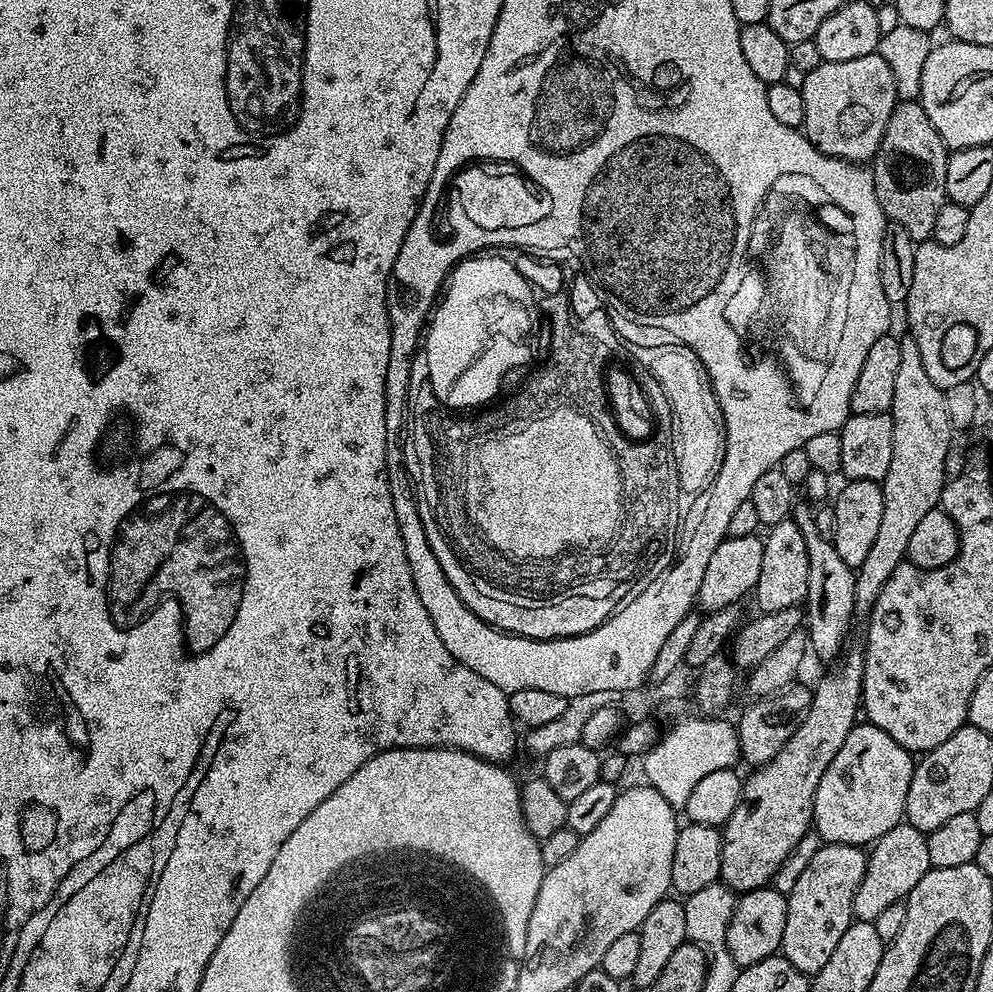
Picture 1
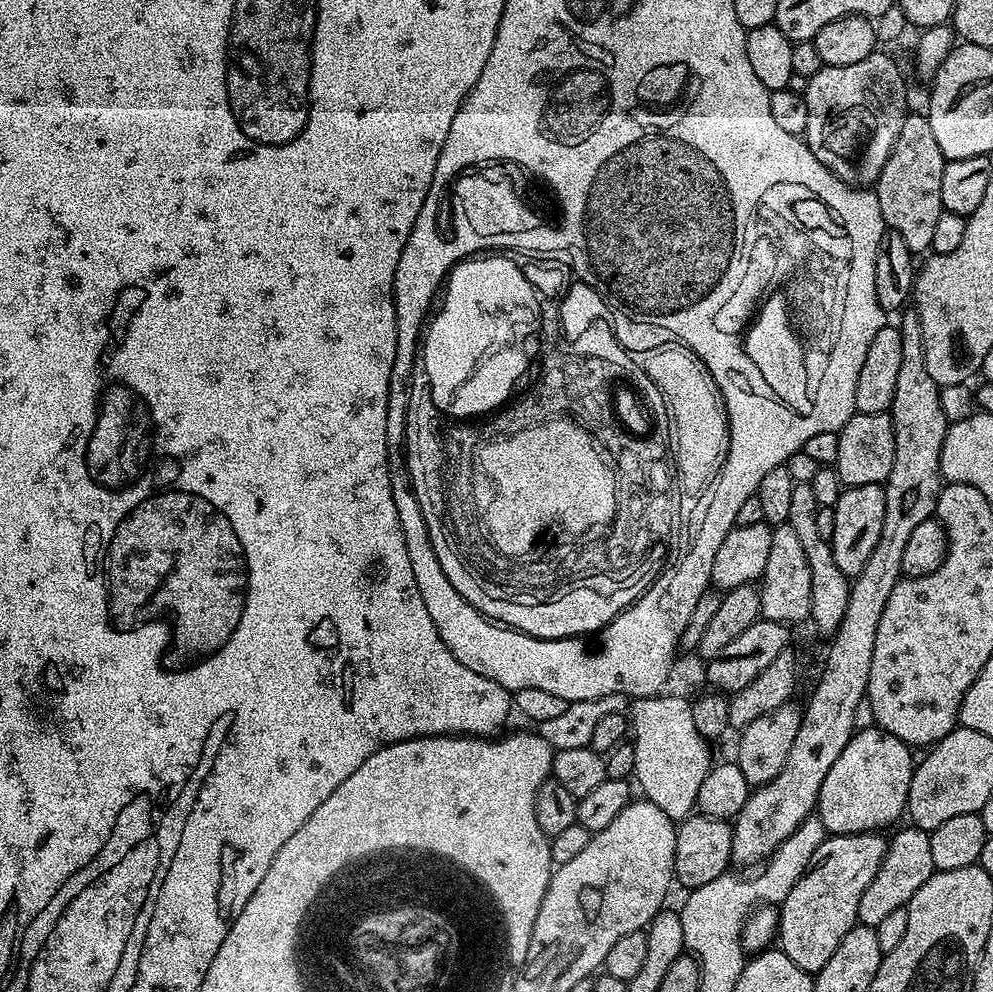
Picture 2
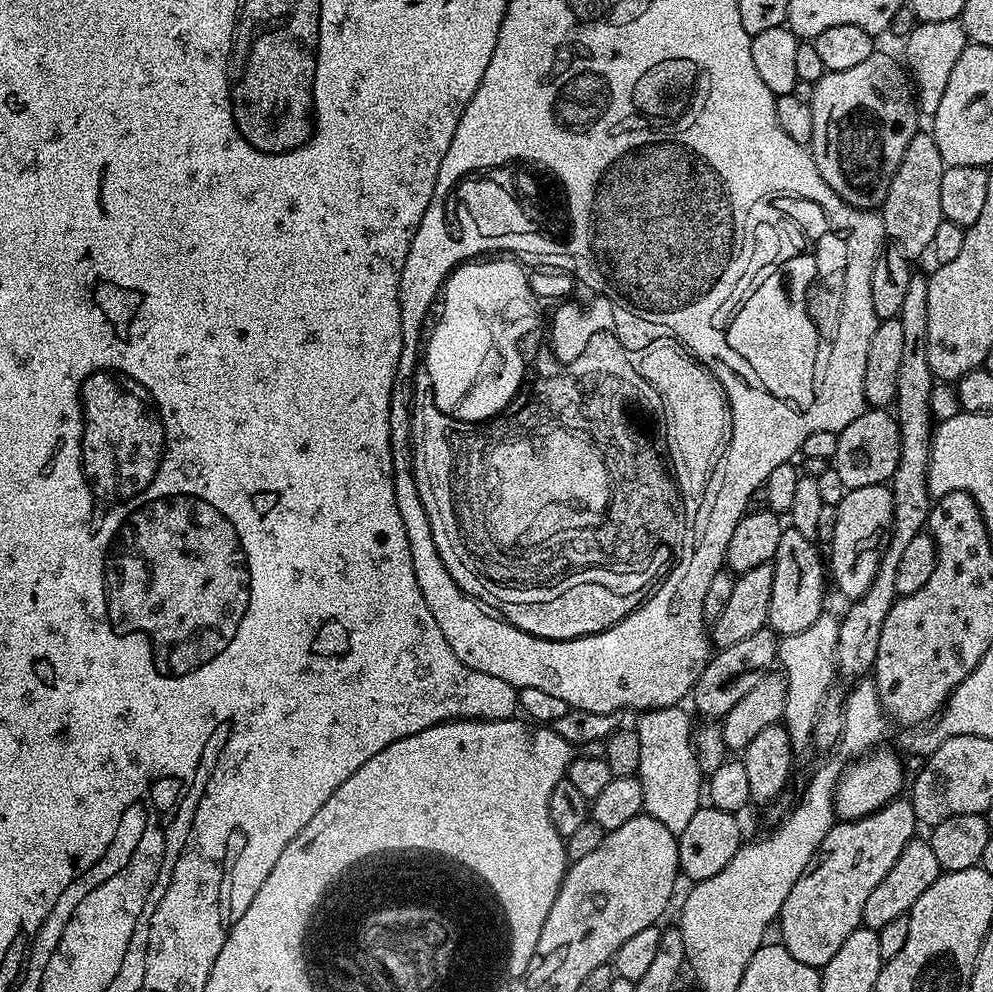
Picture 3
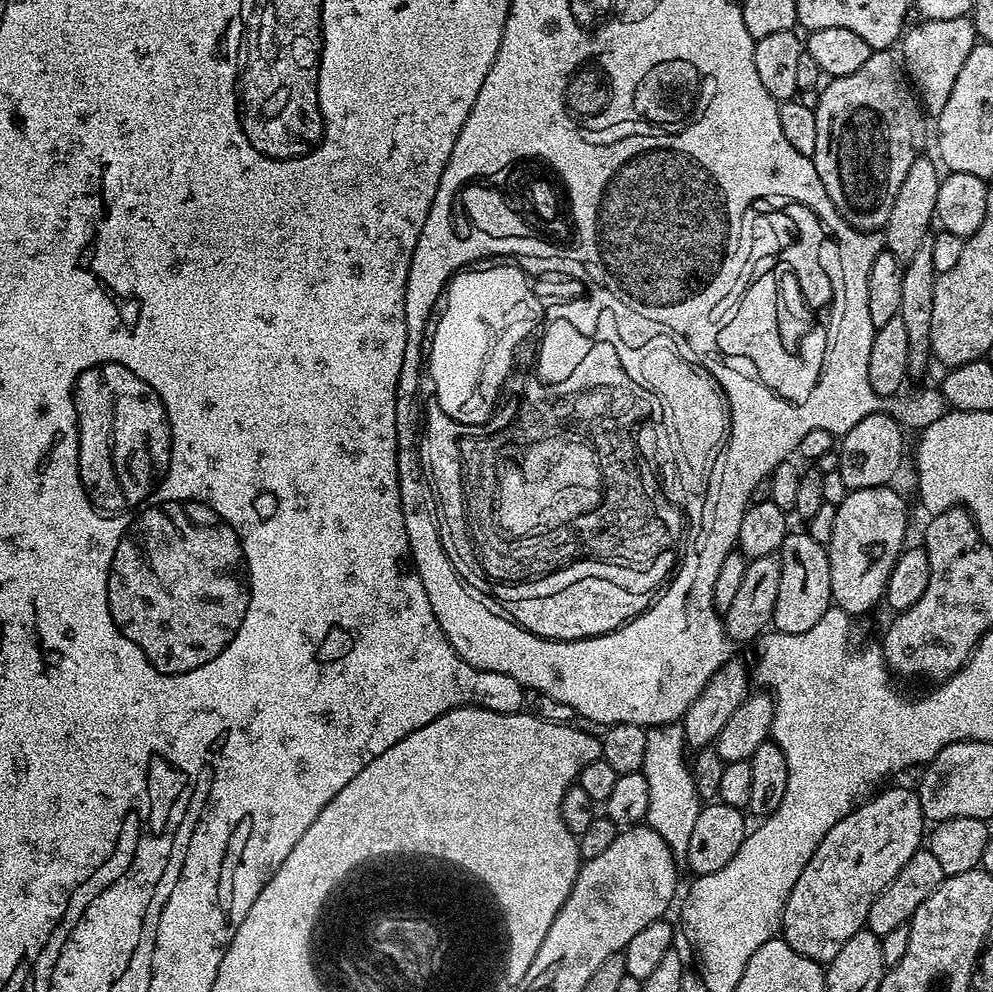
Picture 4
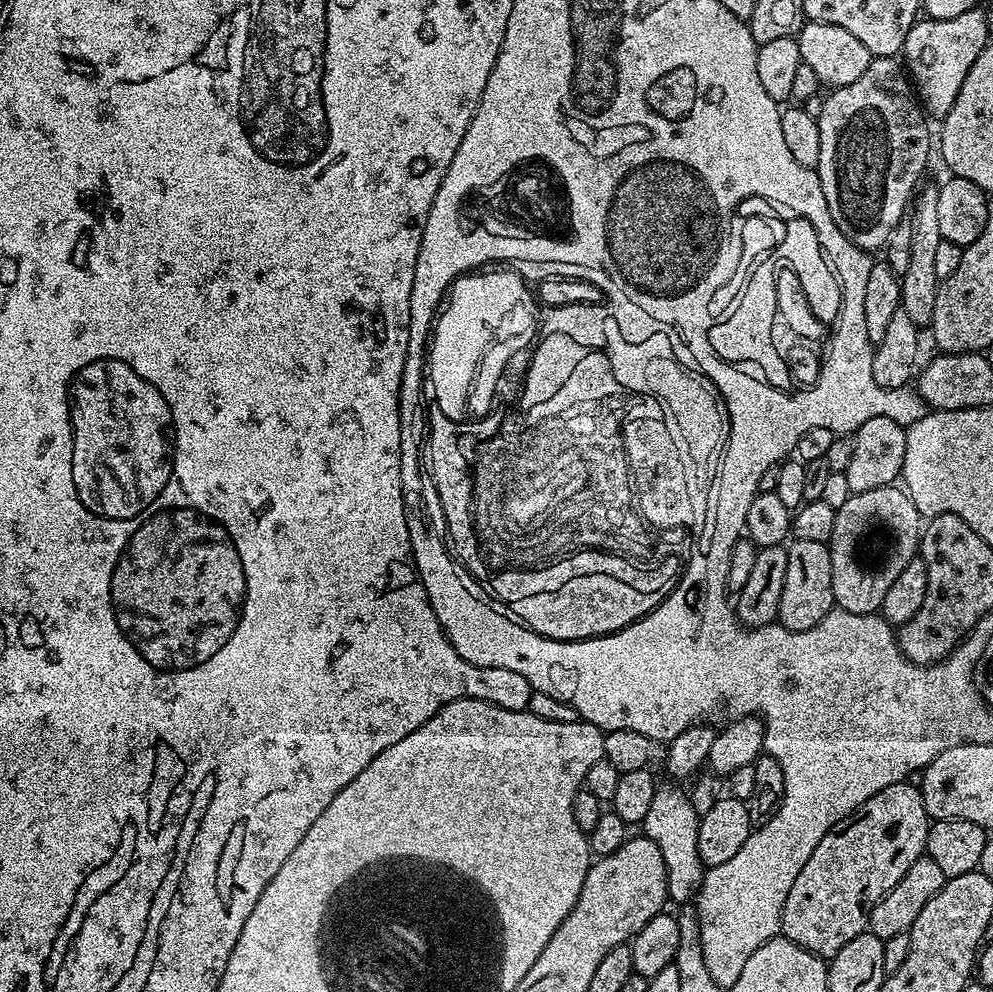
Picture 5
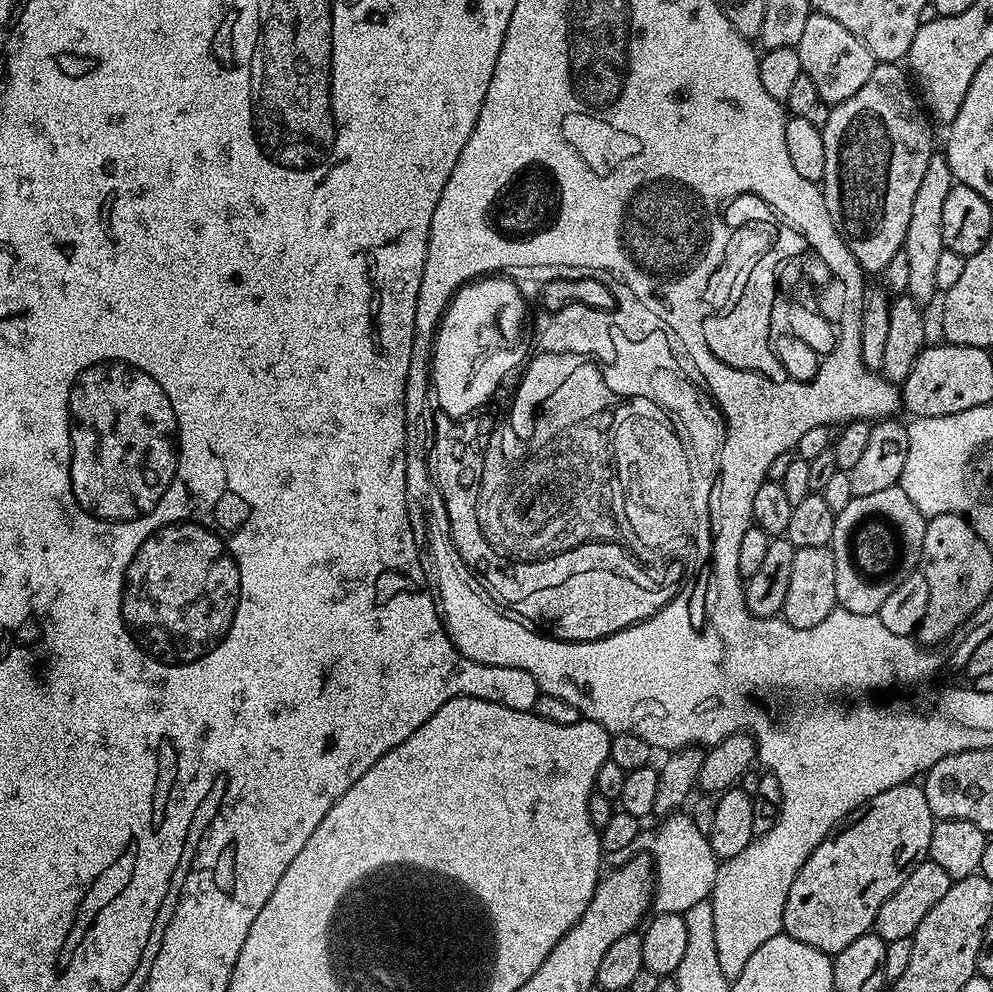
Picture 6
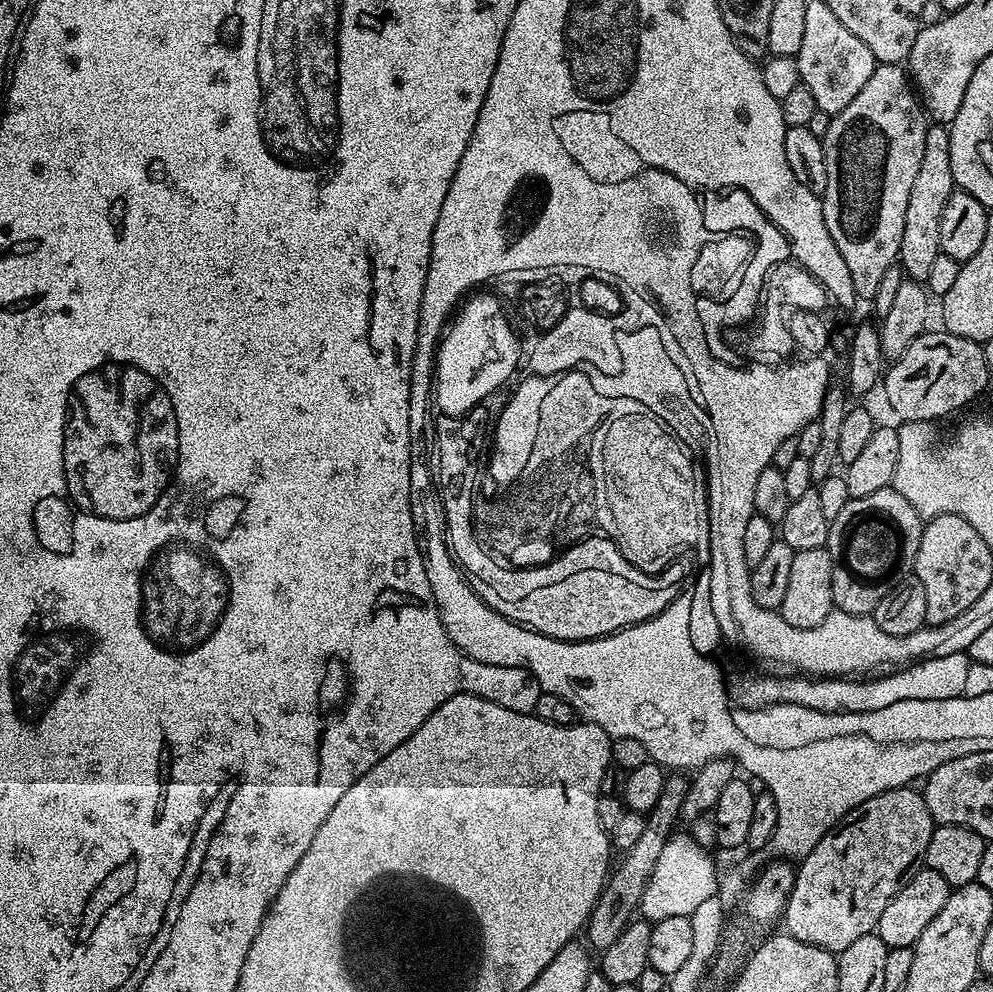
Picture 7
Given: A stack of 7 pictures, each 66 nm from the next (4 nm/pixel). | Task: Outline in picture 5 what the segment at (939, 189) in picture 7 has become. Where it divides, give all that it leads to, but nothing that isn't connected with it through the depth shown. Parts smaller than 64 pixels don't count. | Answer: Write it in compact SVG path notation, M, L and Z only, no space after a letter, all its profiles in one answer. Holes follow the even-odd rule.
M935 183L926 184L919 189L914 200L914 207L910 212L912 225L910 262L900 276L900 307L909 316L910 322L914 322L916 327L921 330L927 329L934 318L934 302L938 298L941 281L938 274L934 274L934 261L936 251L938 251L938 242L941 239L938 230L938 194L940 190Z

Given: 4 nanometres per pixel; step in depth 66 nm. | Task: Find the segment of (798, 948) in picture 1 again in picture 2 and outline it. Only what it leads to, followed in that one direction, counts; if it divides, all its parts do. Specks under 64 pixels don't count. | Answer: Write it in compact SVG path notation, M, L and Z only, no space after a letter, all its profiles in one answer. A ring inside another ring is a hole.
M863 832L862 834L846 834L845 836L829 835L814 850L814 858L806 866L802 878L794 882L794 890L786 894L786 898L778 905L780 913L780 930L778 933L779 951L794 962L802 970L810 974L818 973L826 962L834 955L834 950L838 950L838 942L846 938L849 930L856 927L858 921L858 902L862 902L862 894L870 882L874 882L874 874L878 874L878 866L882 866L882 858L888 849L888 840L880 832Z

